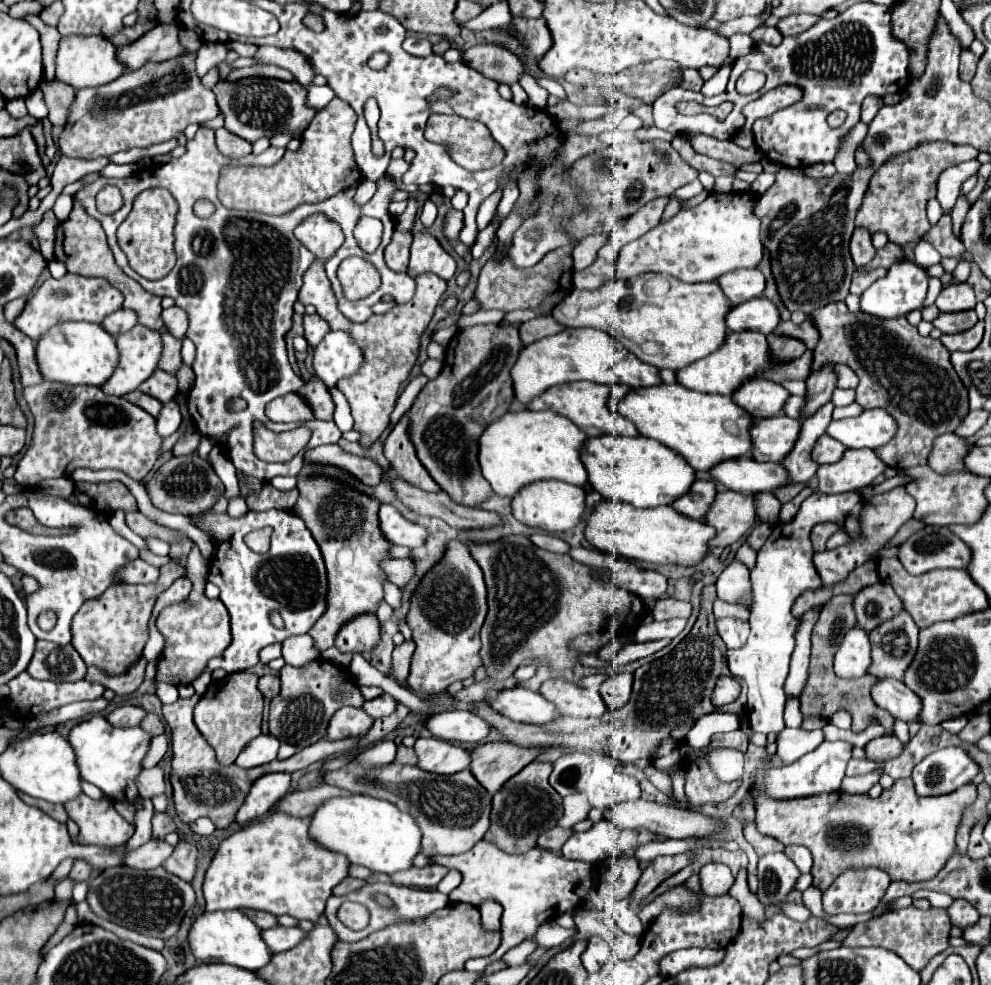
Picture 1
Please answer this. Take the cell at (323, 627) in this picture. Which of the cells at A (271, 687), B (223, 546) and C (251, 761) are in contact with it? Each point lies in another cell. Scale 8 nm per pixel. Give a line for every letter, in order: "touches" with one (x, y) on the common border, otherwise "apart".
A: apart
B: touches (323, 564)
C: apart

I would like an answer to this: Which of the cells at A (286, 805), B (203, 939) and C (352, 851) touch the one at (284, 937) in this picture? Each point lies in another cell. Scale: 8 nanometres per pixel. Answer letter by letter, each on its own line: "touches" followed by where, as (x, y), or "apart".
A: apart
B: touches (265, 942)
C: apart

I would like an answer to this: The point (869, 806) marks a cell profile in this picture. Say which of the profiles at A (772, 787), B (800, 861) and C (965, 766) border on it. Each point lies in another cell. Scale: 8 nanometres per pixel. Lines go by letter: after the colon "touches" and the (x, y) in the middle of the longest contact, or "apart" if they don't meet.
A: touches (791, 797)
B: touches (808, 849)
C: touches (933, 796)

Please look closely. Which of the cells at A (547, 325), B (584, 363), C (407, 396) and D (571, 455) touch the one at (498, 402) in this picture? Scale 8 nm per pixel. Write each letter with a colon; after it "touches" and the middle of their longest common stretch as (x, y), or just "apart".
A: touches (520, 336)
B: touches (510, 372)
C: touches (416, 398)
D: touches (478, 452)

